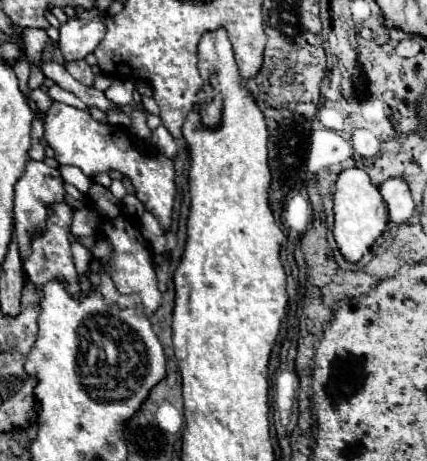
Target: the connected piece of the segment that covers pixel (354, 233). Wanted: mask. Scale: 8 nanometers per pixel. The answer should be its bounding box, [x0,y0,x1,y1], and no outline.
[334,167,388,263]

